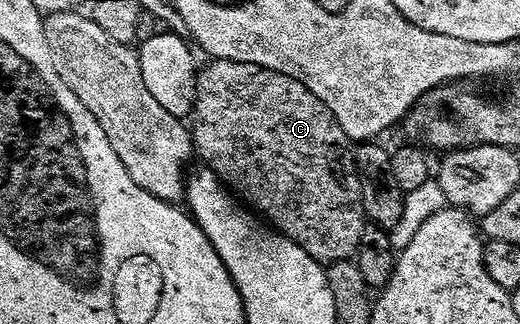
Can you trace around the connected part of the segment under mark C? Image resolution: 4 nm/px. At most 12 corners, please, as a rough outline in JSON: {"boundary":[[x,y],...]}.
{"boundary":[[200,69],[208,171],[322,266],[367,225],[355,144],[302,80]]}

